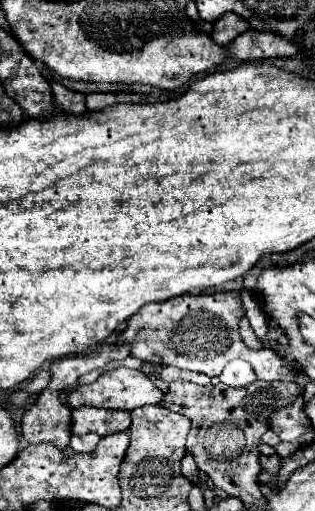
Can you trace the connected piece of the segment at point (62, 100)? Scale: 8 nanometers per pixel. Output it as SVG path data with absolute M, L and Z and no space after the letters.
M50 81L50 85L52 85L52 93L54 93L54 101L56 101L58 111L72 113L72 115L88 113L86 103L84 103L86 95L72 91L72 89L66 89L66 87L62 87L60 83L54 83L54 81Z

